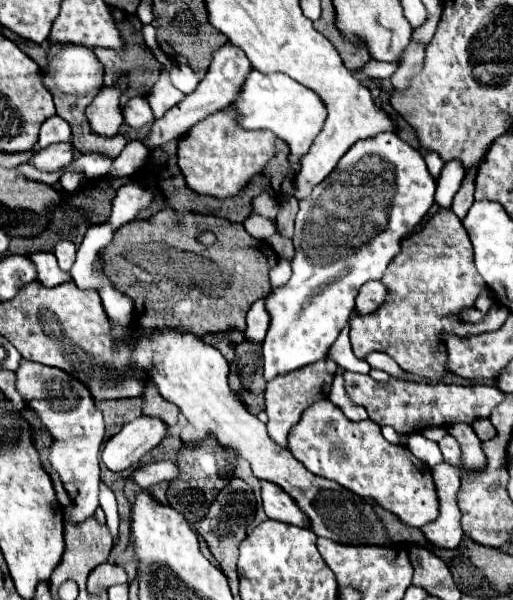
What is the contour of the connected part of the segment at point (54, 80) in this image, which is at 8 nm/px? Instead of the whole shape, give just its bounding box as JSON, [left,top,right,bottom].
[44,44,126,160]

